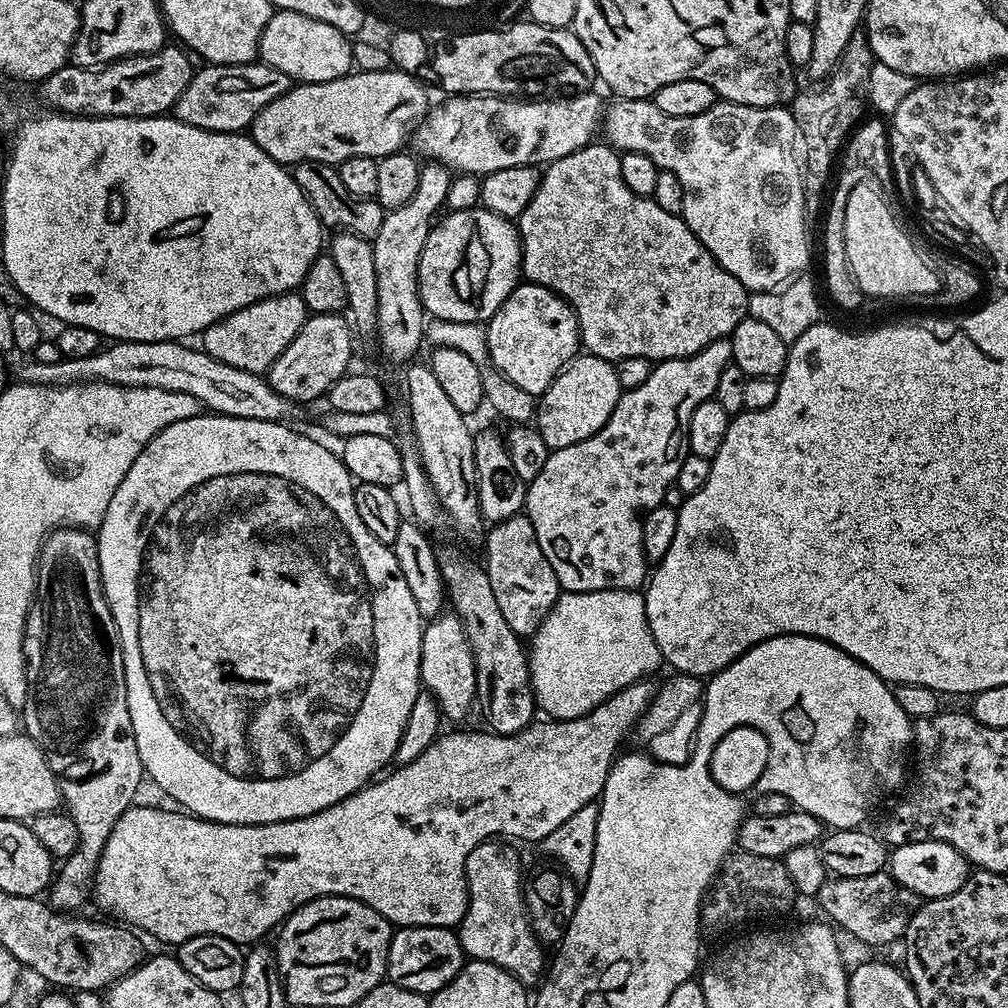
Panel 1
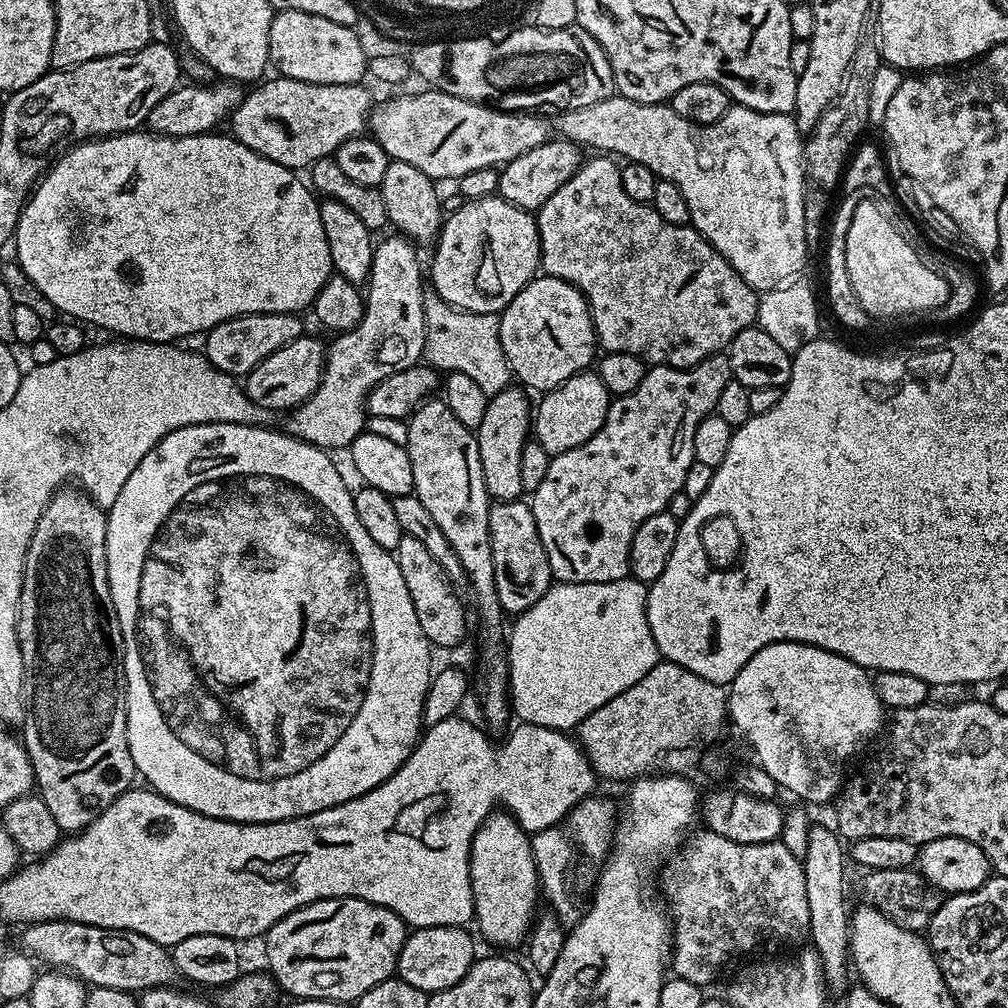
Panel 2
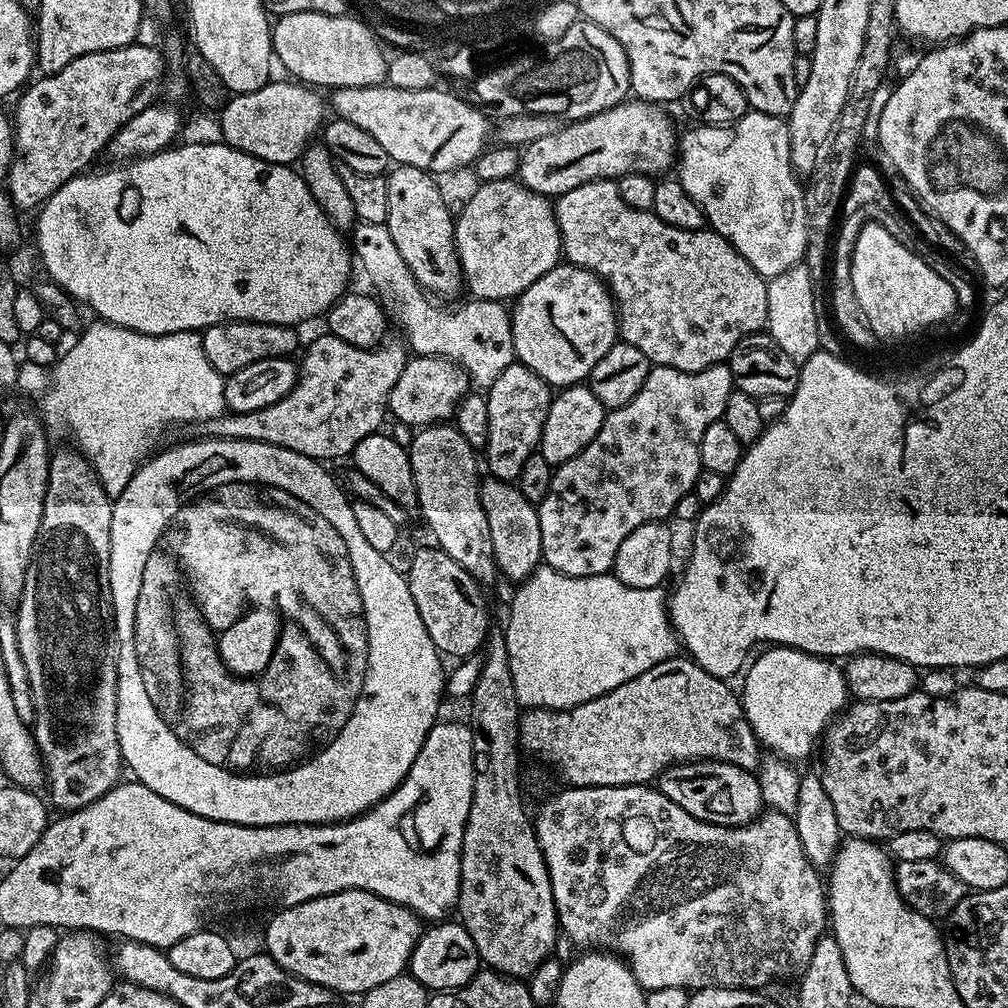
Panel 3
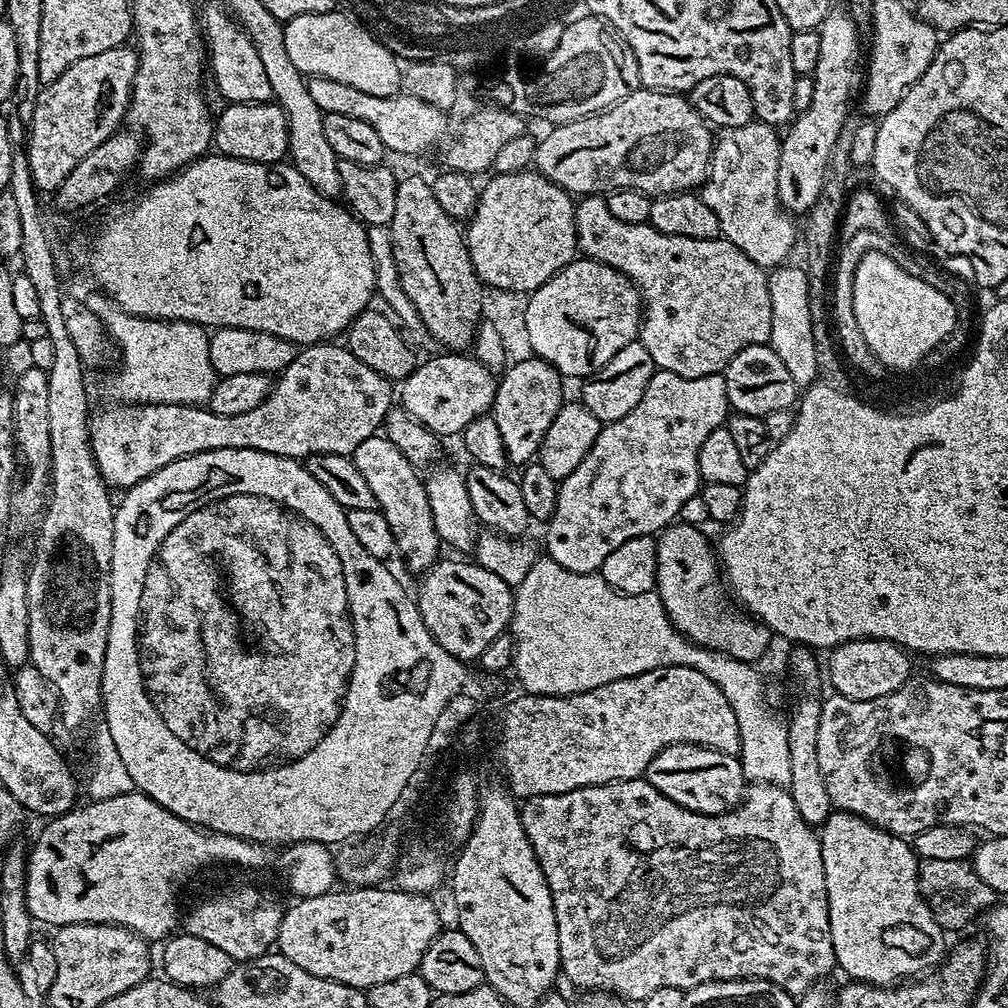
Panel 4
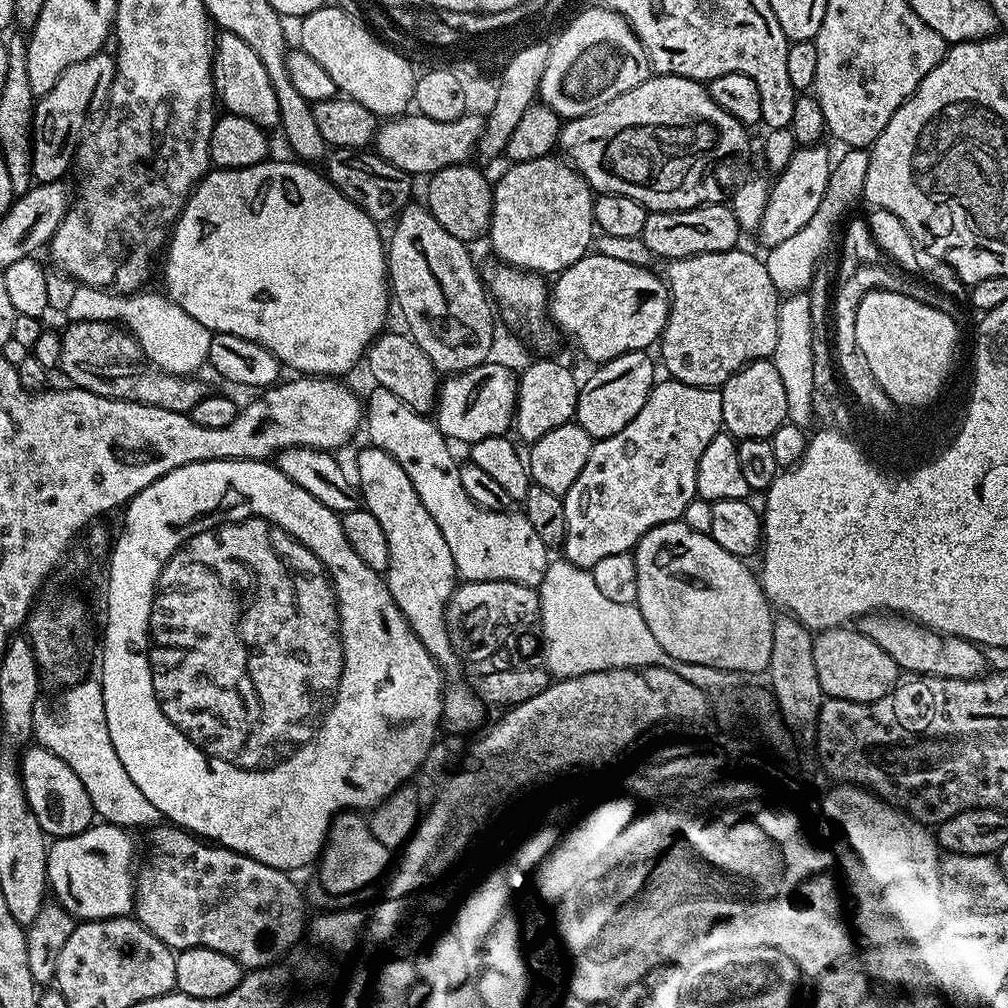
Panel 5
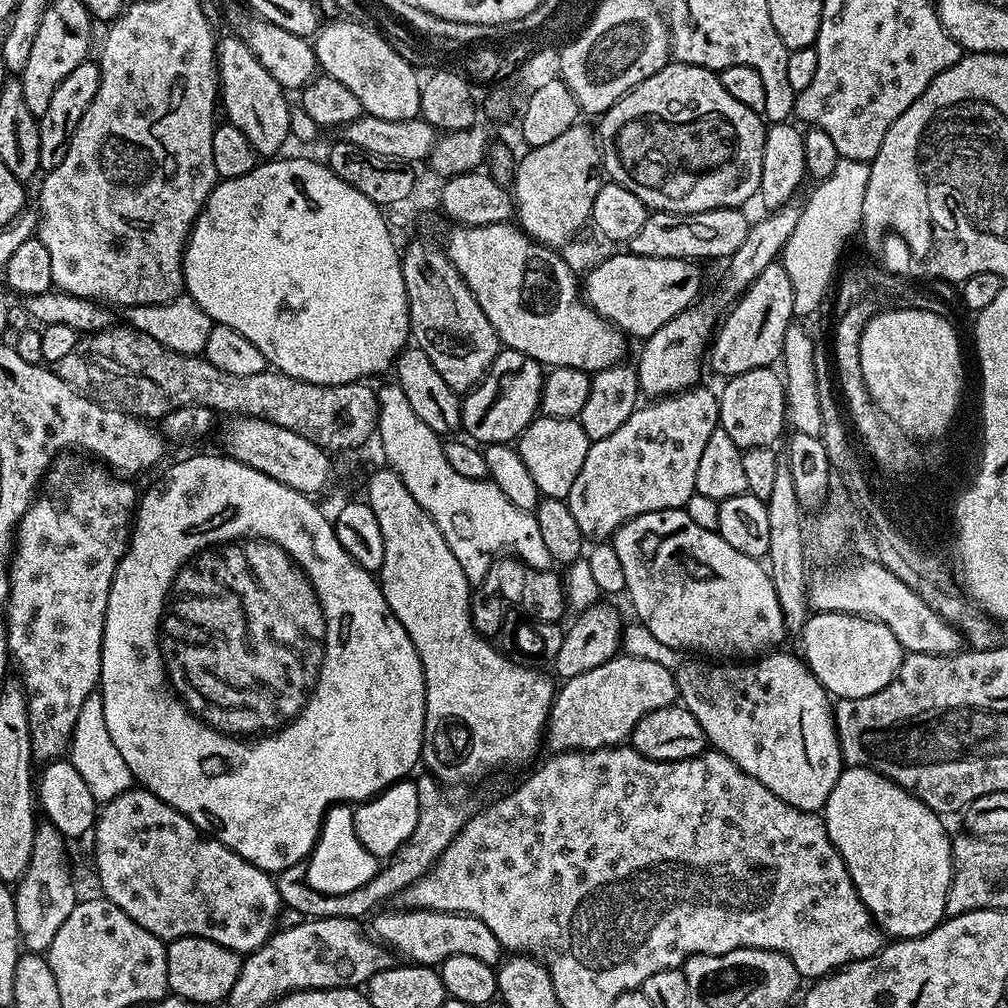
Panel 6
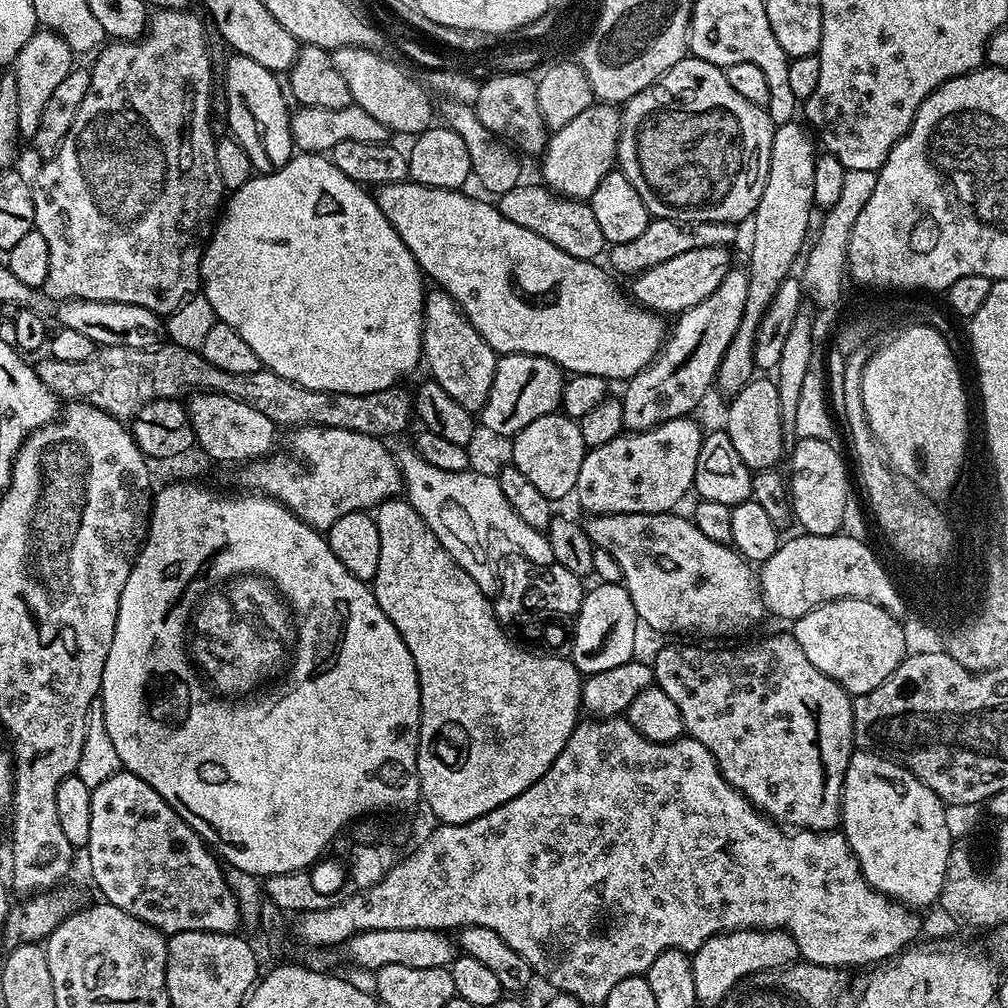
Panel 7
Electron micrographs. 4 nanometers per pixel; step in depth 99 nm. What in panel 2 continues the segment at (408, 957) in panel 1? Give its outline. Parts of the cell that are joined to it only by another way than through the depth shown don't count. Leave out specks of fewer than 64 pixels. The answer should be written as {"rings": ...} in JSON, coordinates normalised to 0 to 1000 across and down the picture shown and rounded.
{"rings":[[[459,920],[415,921],[406,924],[401,932],[393,964],[396,971],[407,974],[407,978],[415,978],[415,982],[428,986],[450,978],[463,966],[473,948],[474,943],[468,938],[468,929]]]}

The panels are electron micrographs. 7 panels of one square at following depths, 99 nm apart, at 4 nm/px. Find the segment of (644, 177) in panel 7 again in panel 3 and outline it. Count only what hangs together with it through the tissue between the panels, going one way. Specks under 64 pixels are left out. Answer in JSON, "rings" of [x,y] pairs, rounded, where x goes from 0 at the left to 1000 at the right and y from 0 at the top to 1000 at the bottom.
{"rings":[[[627,97],[534,137],[515,152],[516,182],[535,194],[551,196],[590,179],[611,179],[621,173],[654,176],[673,159],[673,130],[655,107],[654,102]]]}

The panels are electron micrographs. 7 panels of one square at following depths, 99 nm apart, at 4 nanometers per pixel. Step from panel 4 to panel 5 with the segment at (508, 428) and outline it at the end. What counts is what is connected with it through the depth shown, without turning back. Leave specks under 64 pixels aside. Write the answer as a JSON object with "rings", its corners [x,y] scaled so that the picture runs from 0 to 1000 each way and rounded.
{"rings":[[[529,356],[519,364],[512,383],[512,411],[510,429],[521,438],[533,437],[546,427],[564,420],[570,414],[571,400],[575,390],[573,373],[552,357]]]}

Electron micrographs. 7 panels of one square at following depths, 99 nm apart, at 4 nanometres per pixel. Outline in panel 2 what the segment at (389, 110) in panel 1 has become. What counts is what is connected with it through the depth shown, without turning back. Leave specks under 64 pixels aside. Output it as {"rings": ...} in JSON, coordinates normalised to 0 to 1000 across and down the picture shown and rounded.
{"rings":[[[275,74],[274,79],[263,78],[255,82],[251,91],[243,94],[242,100],[230,110],[228,116],[229,134],[240,145],[276,161],[291,169],[305,168],[315,157],[329,155],[349,135],[362,130],[363,120],[367,114],[367,102],[357,89],[347,89],[344,83],[309,83],[299,79],[290,79],[286,75]]]}

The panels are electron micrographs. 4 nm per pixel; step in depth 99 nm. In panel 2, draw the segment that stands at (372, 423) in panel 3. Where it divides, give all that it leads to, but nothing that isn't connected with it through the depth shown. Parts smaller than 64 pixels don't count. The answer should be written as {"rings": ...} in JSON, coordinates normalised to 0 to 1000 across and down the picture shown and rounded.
{"rings":[[[388,232],[381,239],[374,241],[369,248],[369,267],[365,273],[363,282],[363,297],[361,299],[361,314],[354,321],[353,325],[346,329],[338,329],[332,334],[330,341],[326,340],[323,345],[321,354],[321,370],[317,376],[315,387],[312,387],[312,391],[308,391],[308,395],[304,399],[297,401],[295,405],[289,406],[288,412],[285,414],[286,422],[284,428],[287,433],[295,433],[298,437],[302,437],[305,440],[311,440],[322,446],[330,446],[329,444],[344,445],[353,436],[357,434],[357,430],[362,428],[363,421],[363,402],[365,400],[365,392],[371,383],[375,383],[375,379],[379,379],[379,375],[387,375],[387,371],[395,371],[403,368],[404,365],[409,365],[415,360],[418,360],[420,354],[421,333],[424,331],[424,323],[421,322],[420,298],[423,291],[423,278],[417,275],[417,262],[413,259],[414,243],[410,241],[404,233]]]}

